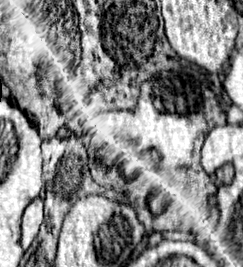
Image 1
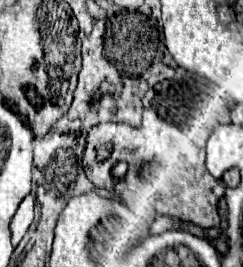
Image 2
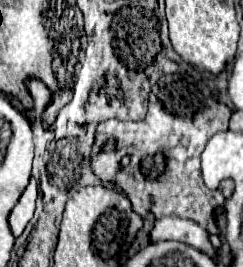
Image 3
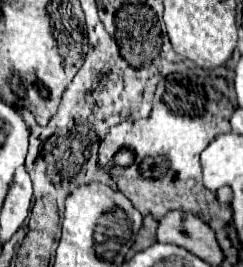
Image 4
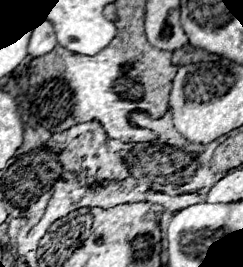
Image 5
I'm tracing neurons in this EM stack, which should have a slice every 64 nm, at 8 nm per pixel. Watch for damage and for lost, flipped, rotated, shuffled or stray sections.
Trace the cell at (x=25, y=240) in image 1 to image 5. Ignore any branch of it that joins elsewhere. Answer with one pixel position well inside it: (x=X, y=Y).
(x=235, y=184)

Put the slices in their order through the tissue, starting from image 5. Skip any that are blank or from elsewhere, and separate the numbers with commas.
5, 4, 3, 2, 1

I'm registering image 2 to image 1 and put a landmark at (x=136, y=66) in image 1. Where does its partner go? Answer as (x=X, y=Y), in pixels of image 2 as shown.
(x=135, y=77)

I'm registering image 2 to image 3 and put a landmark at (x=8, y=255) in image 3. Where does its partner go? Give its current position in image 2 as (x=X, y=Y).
(x=4, y=261)

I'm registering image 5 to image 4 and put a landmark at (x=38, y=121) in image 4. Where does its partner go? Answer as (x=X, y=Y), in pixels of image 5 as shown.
(x=160, y=209)

